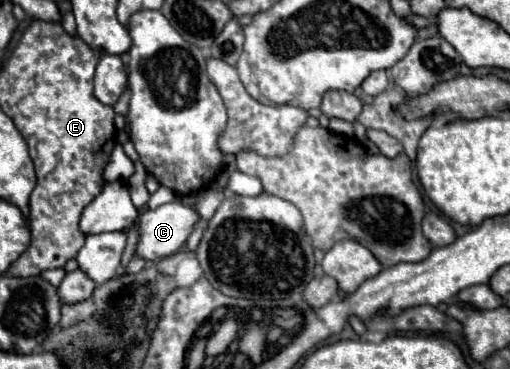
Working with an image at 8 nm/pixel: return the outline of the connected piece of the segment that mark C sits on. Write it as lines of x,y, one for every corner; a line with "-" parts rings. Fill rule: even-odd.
181,201
167,203
157,209
147,209
145,213
141,213
139,223
137,223
139,225
139,243
137,243
135,255
145,261
157,261
157,259
177,253
181,249
181,245
185,245
185,241
197,221
199,221
199,215
189,205
183,205

